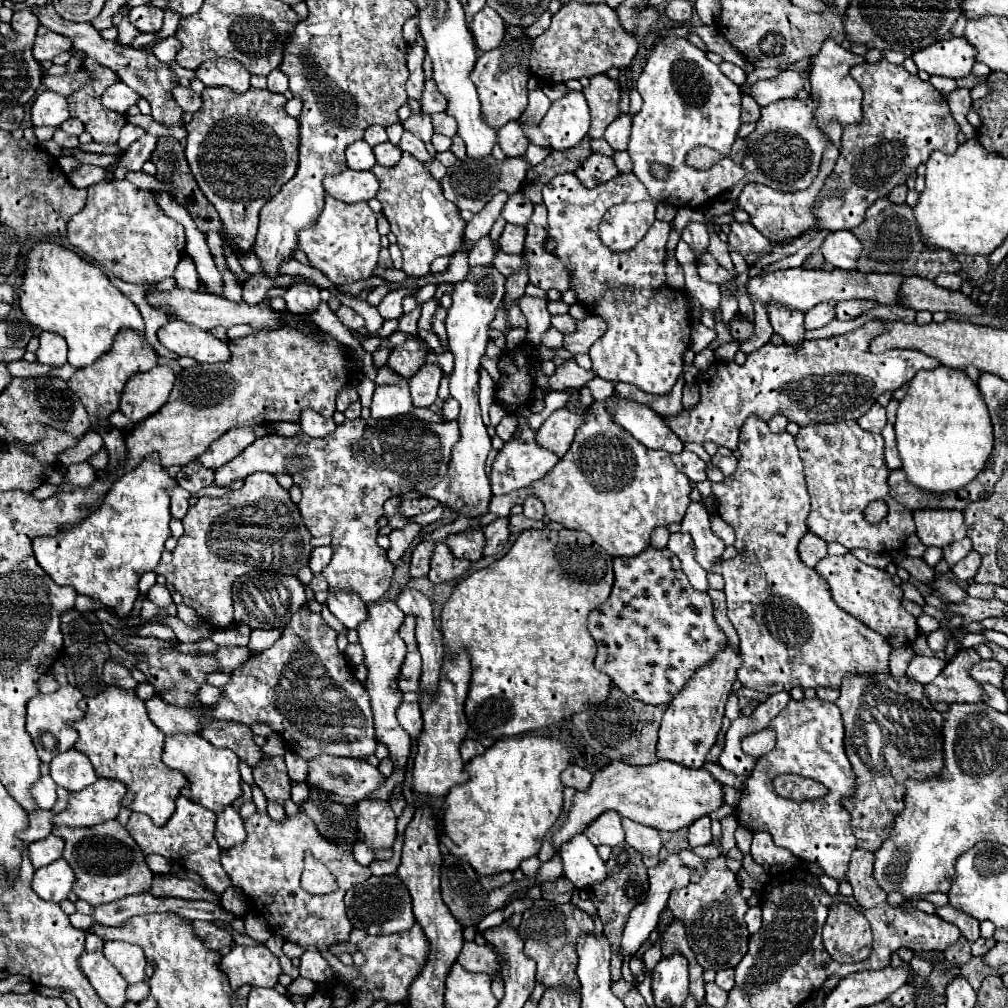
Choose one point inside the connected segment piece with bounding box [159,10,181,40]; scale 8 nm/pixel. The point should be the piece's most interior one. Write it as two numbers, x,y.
171,22

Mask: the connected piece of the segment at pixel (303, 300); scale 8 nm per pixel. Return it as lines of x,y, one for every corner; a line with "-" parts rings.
307,284
291,286
283,298
287,304
287,312
291,314
309,314
309,312
315,312
317,306
321,304
319,288
307,286

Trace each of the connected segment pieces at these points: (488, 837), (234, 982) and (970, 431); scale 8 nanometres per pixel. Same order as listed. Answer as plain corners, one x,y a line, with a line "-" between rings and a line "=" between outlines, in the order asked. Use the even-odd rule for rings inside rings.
521,736
497,740
483,756
465,764
469,780
453,786
445,796
443,834
439,842
445,850
457,858
469,862
479,876
491,876
497,872
513,872
519,864
531,856
537,856
543,836
555,824
563,806
563,784
559,774
571,764
571,752
559,742
541,736
=
233,946
231,952
221,958
219,968
227,974
233,990
243,984
273,988
281,974
279,958
265,946
=
947,366
915,374
915,378
909,384
907,396
899,404
895,432
897,432
897,448
903,460
903,470
907,472
909,482
927,492
939,492
939,494
955,492
961,486
967,486
983,470
993,450
993,426
977,384
963,370

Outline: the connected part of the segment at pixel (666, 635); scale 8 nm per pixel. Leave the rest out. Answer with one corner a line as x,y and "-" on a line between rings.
647,546
647,550
643,550
641,554
633,556
633,558
615,558
615,584
613,584
613,592
611,592
611,598
601,604
597,610
593,610
589,614
589,632
591,636
595,638
597,642
597,658
595,658
595,668
599,672
605,672
615,686
619,686
629,698
635,698
635,700
641,700
645,704
669,704
673,696
677,696
677,692
687,684
687,680
695,674
695,670
699,666
703,666
705,662
711,662
717,654
717,650
721,650
721,646
727,642
723,630
717,626
715,618
713,618
713,606
711,606
711,598
707,592
699,592
699,590
693,590
693,586
689,586
689,580
685,578
685,572
681,570
681,562
677,562
677,556
671,554
669,548
653,548
653,546

